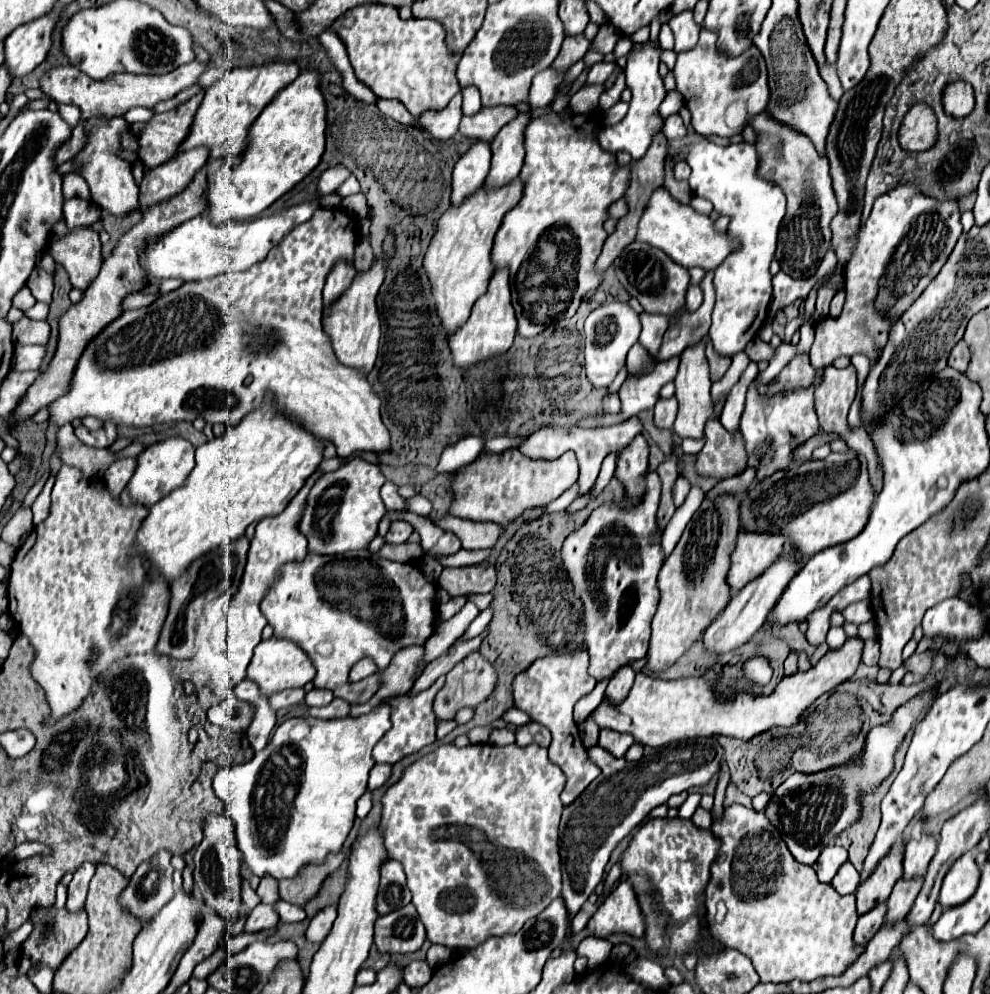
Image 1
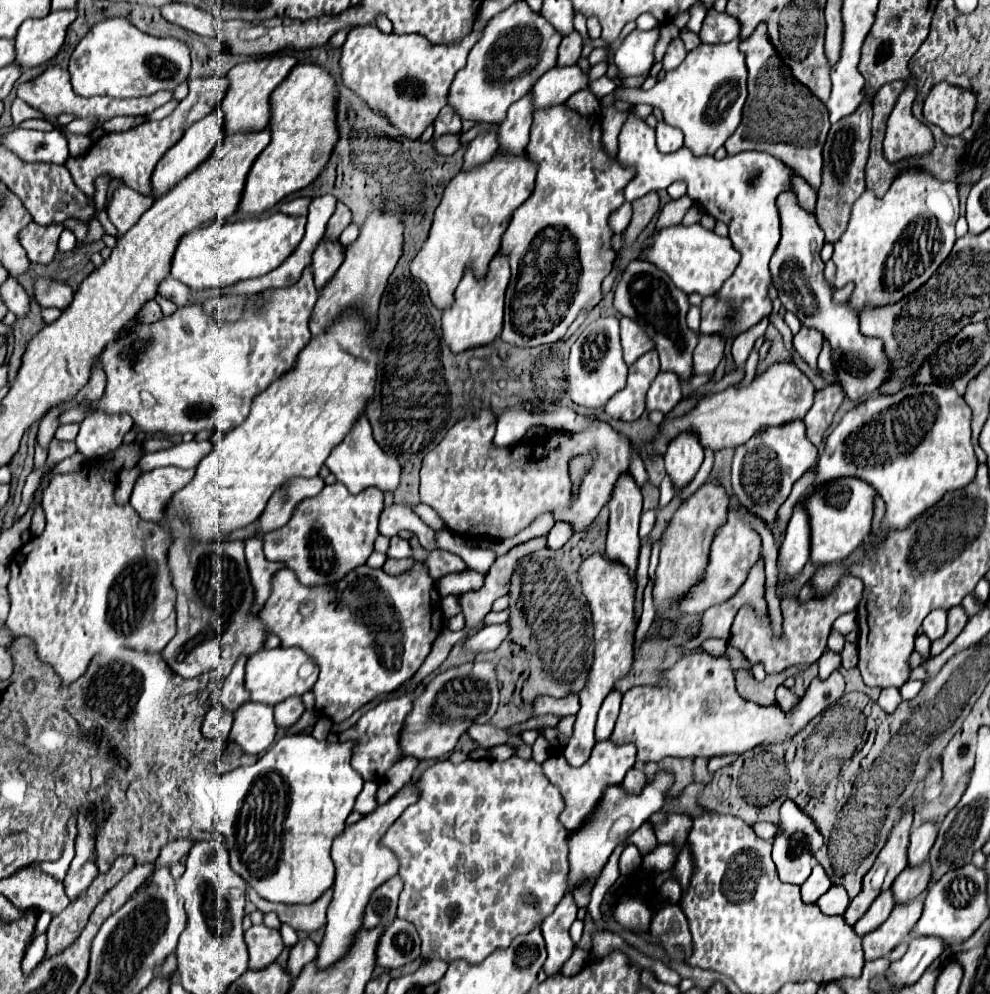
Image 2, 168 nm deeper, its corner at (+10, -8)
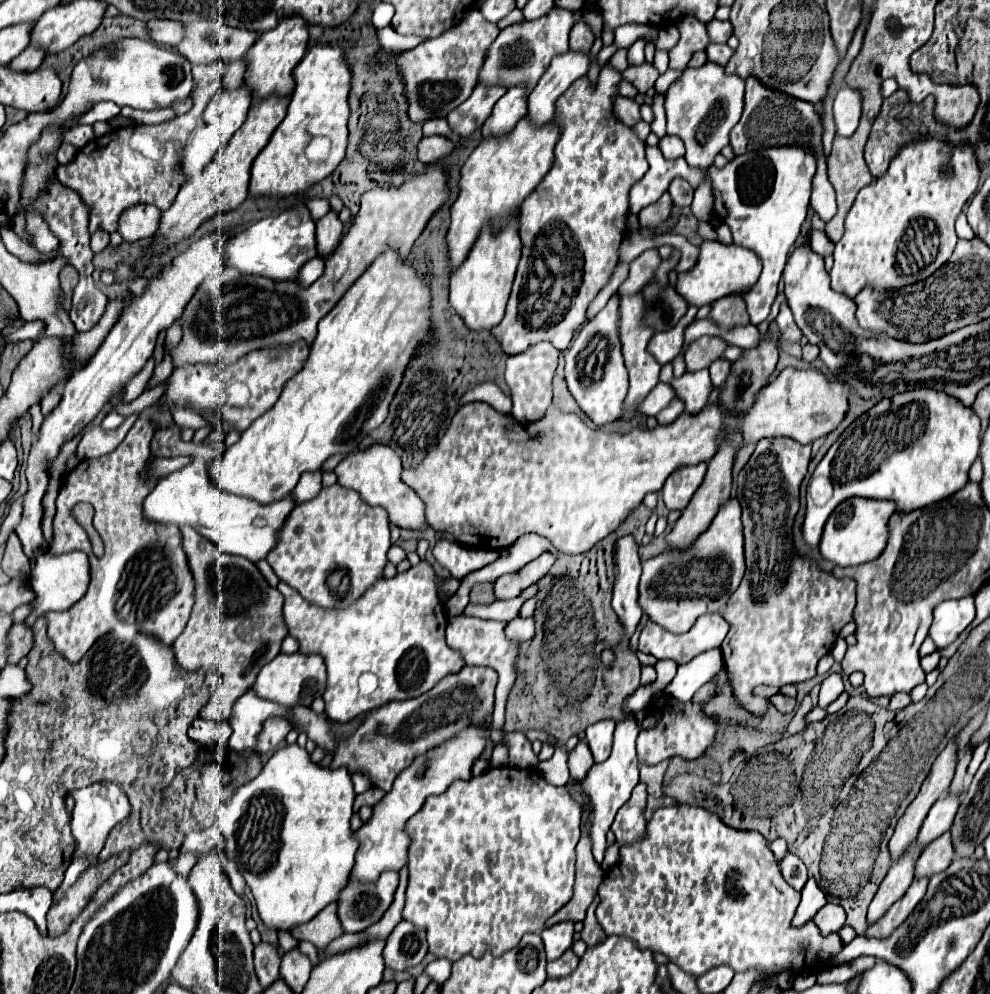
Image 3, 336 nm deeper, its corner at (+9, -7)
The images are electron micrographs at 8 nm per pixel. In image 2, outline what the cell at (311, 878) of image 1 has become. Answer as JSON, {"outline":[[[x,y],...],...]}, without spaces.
{"outline":[[[332,889],[322,893],[314,903],[310,905],[286,905],[286,903],[270,903],[264,901],[254,891],[248,891],[250,901],[256,905],[258,911],[274,911],[282,923],[292,925],[296,931],[316,931],[326,923],[326,909],[332,899]]]}

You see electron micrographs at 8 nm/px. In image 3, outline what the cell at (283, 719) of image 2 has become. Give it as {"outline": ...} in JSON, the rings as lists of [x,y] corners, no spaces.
{"outline":[[[465,666],[459,674],[445,676],[445,680],[441,680],[441,684],[437,684],[437,688],[433,688],[433,692],[427,692],[425,696],[385,704],[369,712],[369,716],[365,716],[357,730],[349,738],[339,742],[335,734],[331,734],[327,714],[315,714],[311,708],[293,708],[293,718],[309,736],[309,740],[313,740],[327,754],[333,754],[329,768],[345,766],[349,768],[349,774],[367,774],[375,788],[389,792],[397,774],[403,772],[415,756],[425,754],[429,748],[443,744],[449,736],[457,734],[465,726],[481,722],[493,714],[495,684],[497,672],[493,672],[491,668]]]}

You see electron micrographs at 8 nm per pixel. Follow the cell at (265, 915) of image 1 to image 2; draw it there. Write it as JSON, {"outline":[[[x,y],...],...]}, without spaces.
{"outline":[[[264,923],[252,925],[250,929],[246,929],[244,941],[248,947],[252,969],[262,969],[264,965],[270,965],[284,949],[278,929],[270,929]]]}

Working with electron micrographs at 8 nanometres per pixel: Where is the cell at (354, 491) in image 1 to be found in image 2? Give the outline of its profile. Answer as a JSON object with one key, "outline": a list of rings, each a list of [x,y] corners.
{"outline":[[[342,483],[326,485],[316,497],[308,497],[298,503],[284,527],[264,535],[266,559],[284,561],[304,585],[334,583],[350,569],[364,565],[374,551],[378,515],[382,507],[384,497],[376,487],[368,487],[362,493],[352,495]]]}

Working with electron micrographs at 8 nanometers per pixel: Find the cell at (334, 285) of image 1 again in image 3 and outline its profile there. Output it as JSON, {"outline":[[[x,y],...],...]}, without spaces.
{"outline":[[[333,210],[327,212],[321,220],[317,220],[317,250],[321,258],[327,258],[329,254],[333,254],[333,250],[341,240],[341,230],[343,230],[343,224],[337,212]]]}

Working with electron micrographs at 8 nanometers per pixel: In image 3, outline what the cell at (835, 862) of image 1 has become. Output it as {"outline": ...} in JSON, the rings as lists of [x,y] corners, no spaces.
{"outline":[[[809,878],[803,888],[803,896],[801,896],[801,904],[797,908],[797,914],[793,918],[793,928],[805,926],[825,904],[827,904],[825,894],[819,890],[817,882],[813,878]]]}

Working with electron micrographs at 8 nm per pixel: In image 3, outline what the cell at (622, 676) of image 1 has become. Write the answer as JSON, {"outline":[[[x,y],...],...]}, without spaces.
{"outline":[[[603,720],[587,728],[585,742],[589,744],[589,750],[595,762],[603,762],[609,758],[611,744],[613,744],[613,732],[615,732],[613,720]]]}

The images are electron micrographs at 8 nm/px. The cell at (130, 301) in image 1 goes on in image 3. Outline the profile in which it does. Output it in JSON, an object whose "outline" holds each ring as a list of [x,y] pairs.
{"outline":[[[153,356],[147,361],[143,369],[127,384],[123,400],[131,402],[143,393],[155,368]]]}

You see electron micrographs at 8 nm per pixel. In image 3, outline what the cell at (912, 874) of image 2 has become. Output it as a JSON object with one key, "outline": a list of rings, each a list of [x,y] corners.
{"outline":[[[945,832],[937,840],[933,840],[929,846],[925,846],[917,868],[915,876],[933,876],[937,872],[947,870],[947,866],[953,862],[953,842],[951,842],[951,832]]]}

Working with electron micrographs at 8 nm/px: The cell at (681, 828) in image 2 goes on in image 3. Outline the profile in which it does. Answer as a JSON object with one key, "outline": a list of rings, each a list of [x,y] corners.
{"outline":[[[637,784],[629,802],[619,808],[615,822],[611,826],[619,846],[631,844],[643,836],[643,832],[645,832],[645,816],[643,816],[645,798],[647,798],[645,784]]]}

